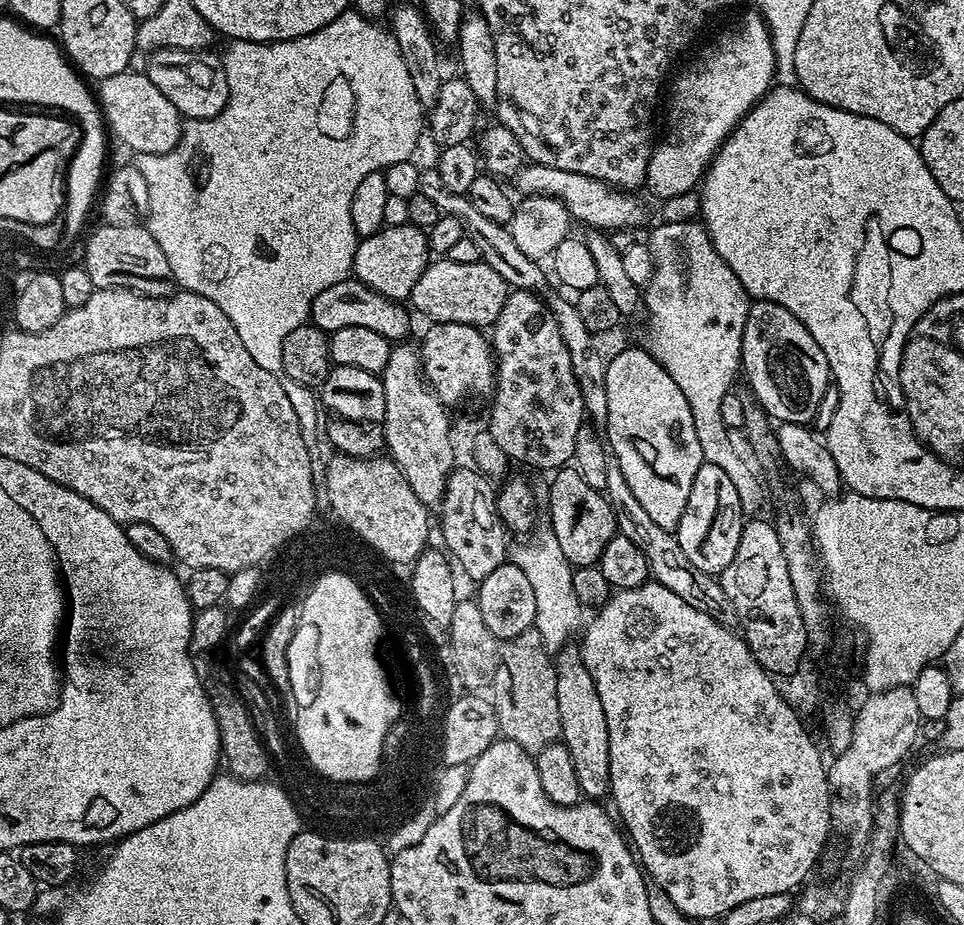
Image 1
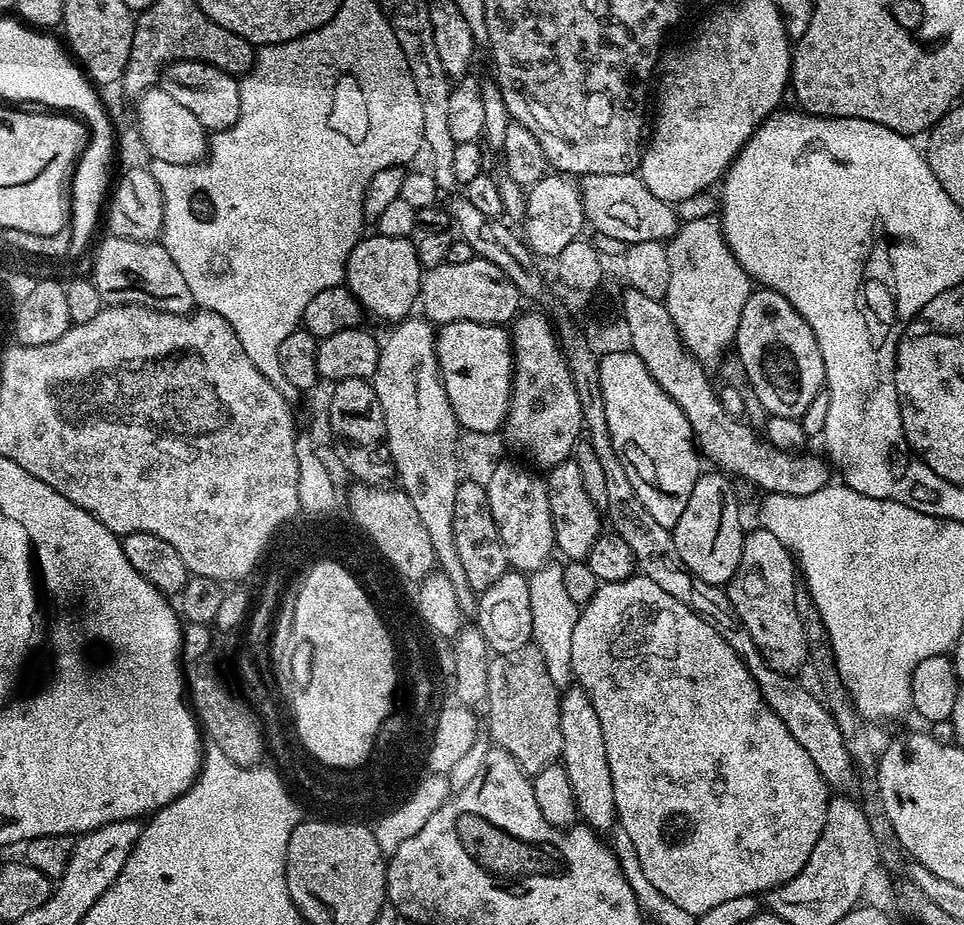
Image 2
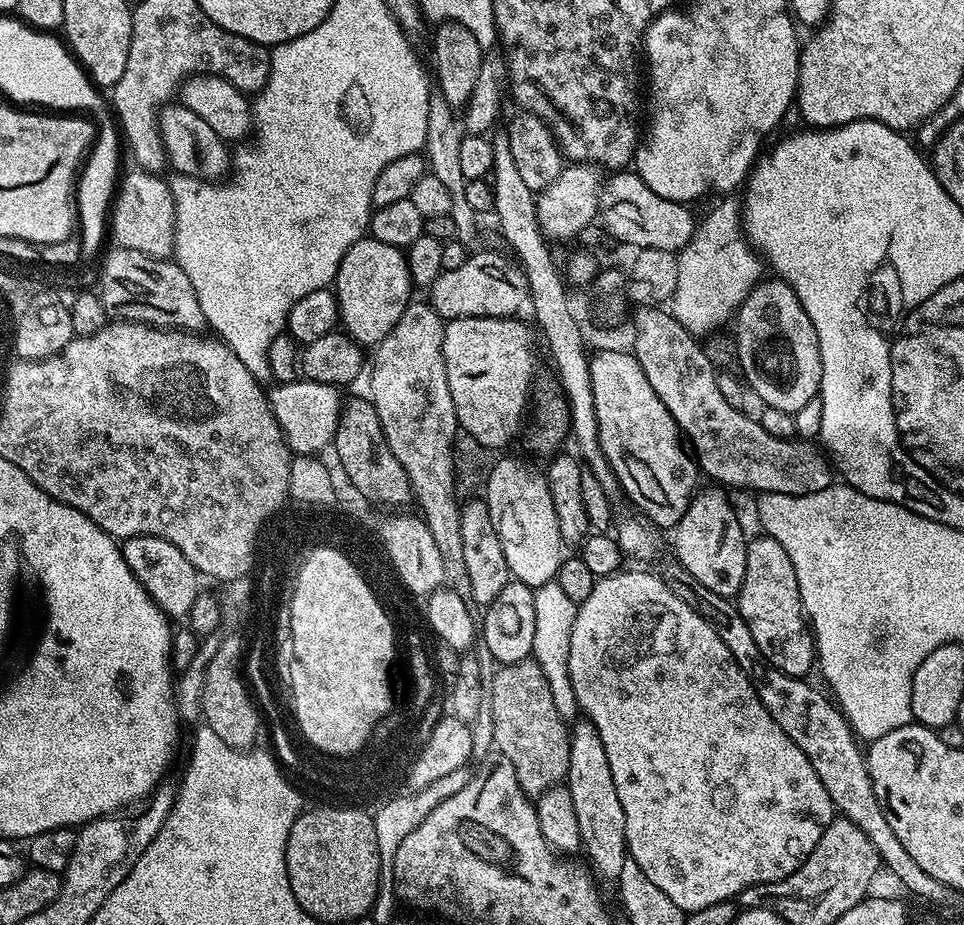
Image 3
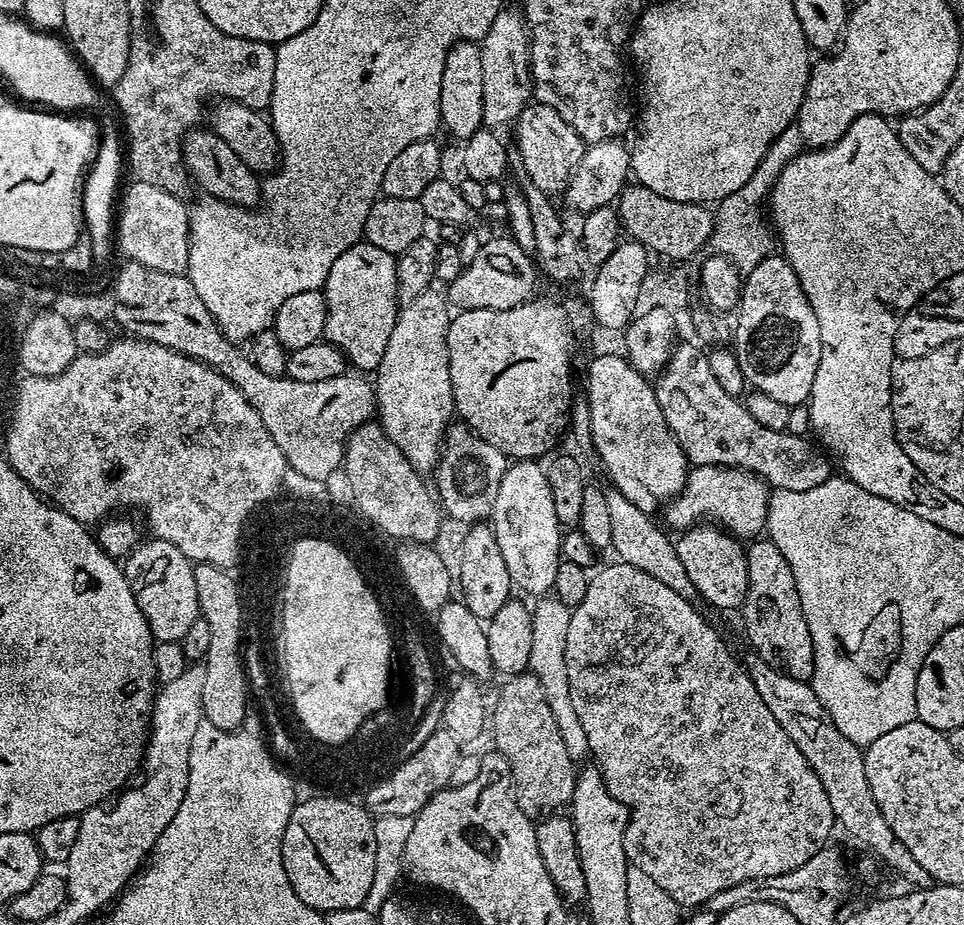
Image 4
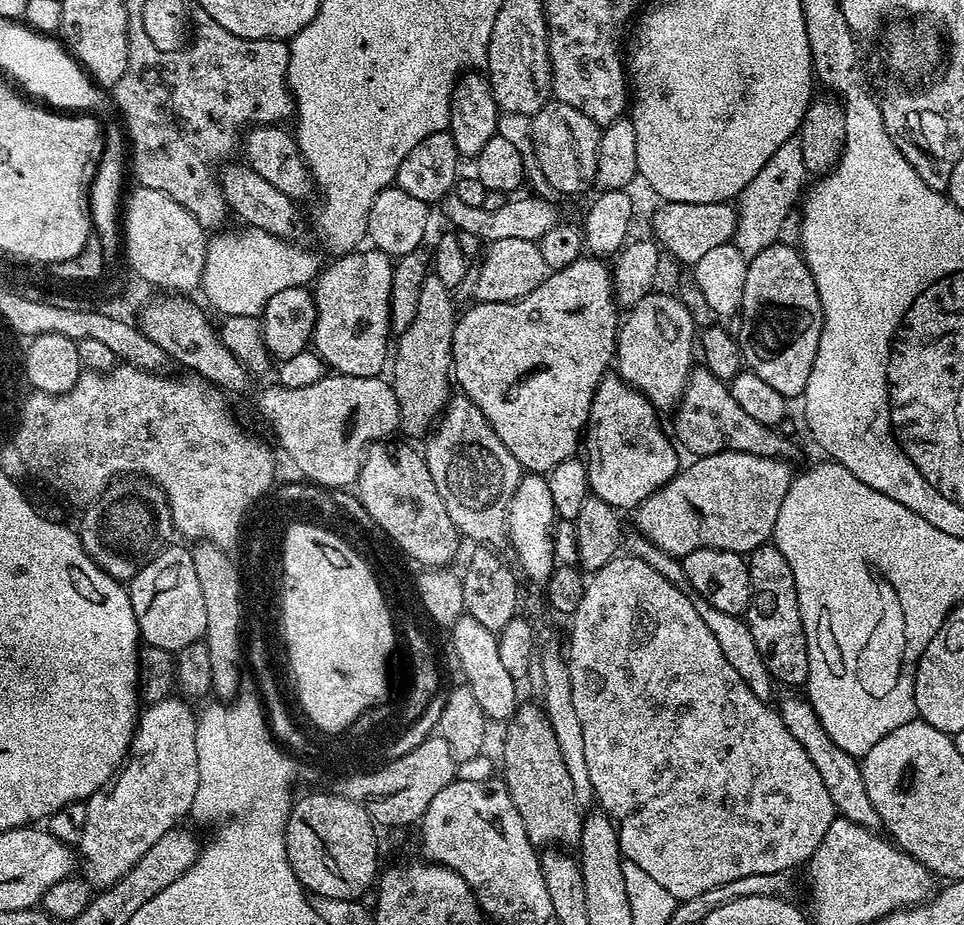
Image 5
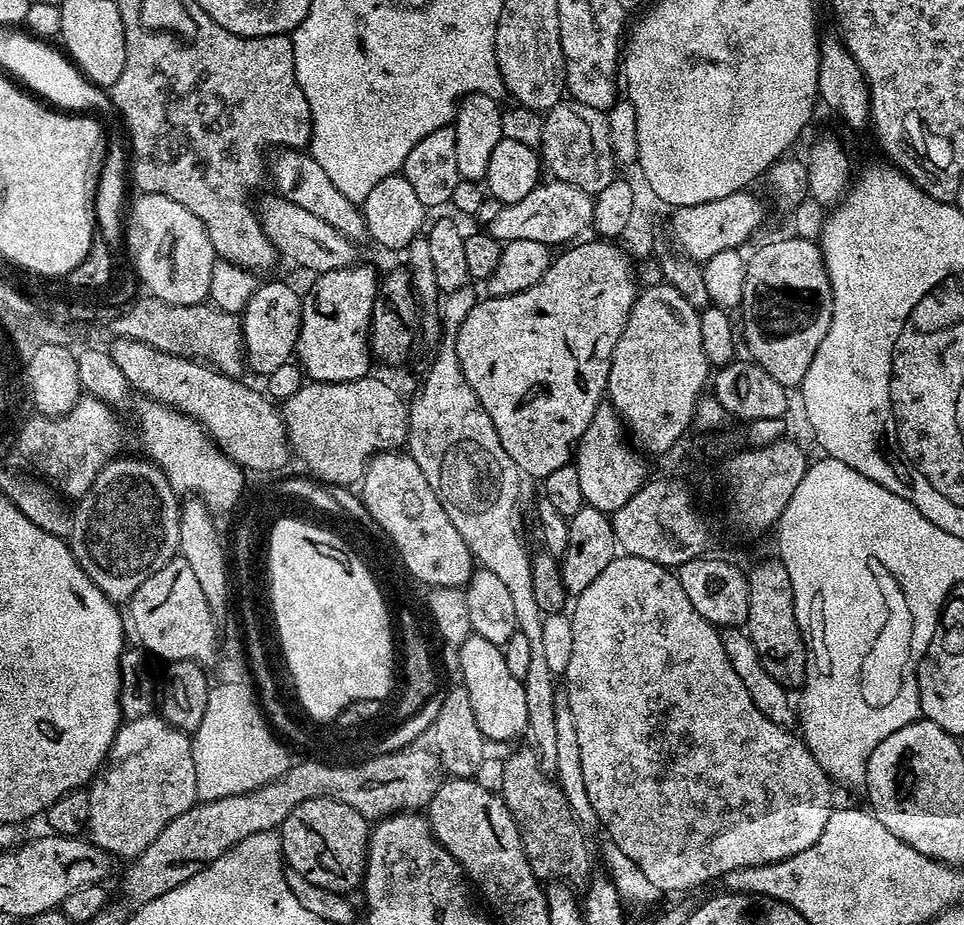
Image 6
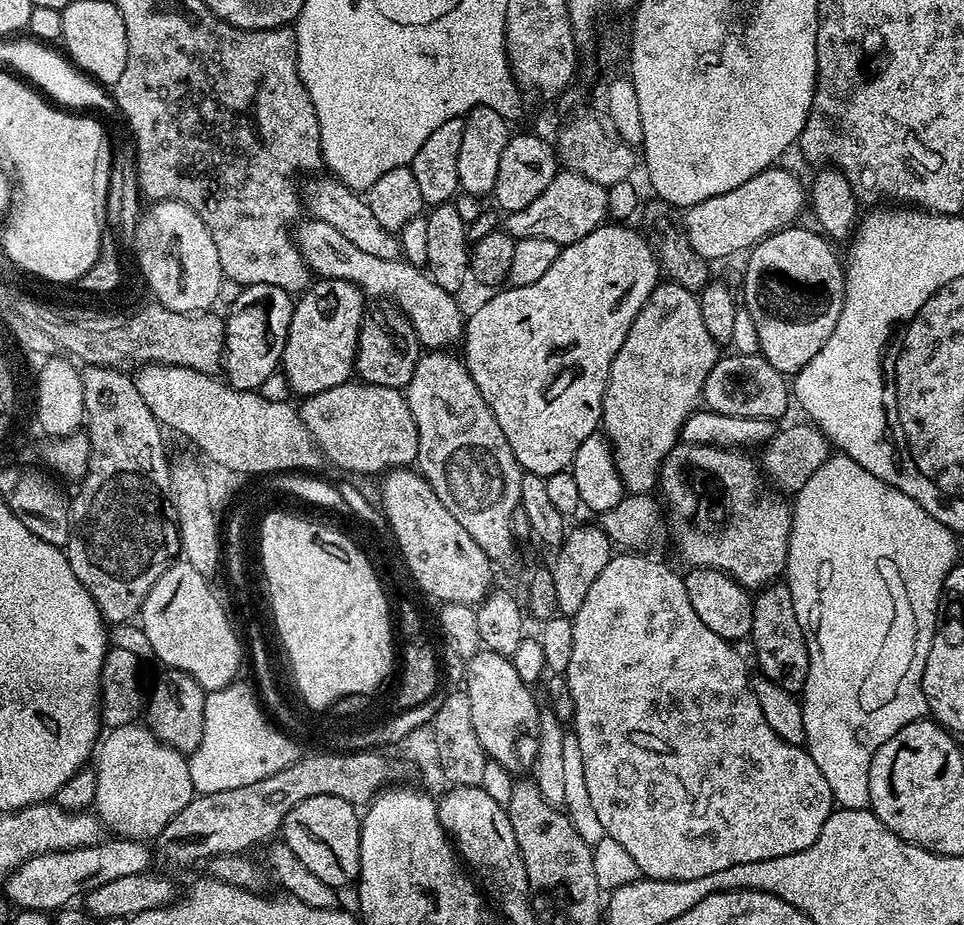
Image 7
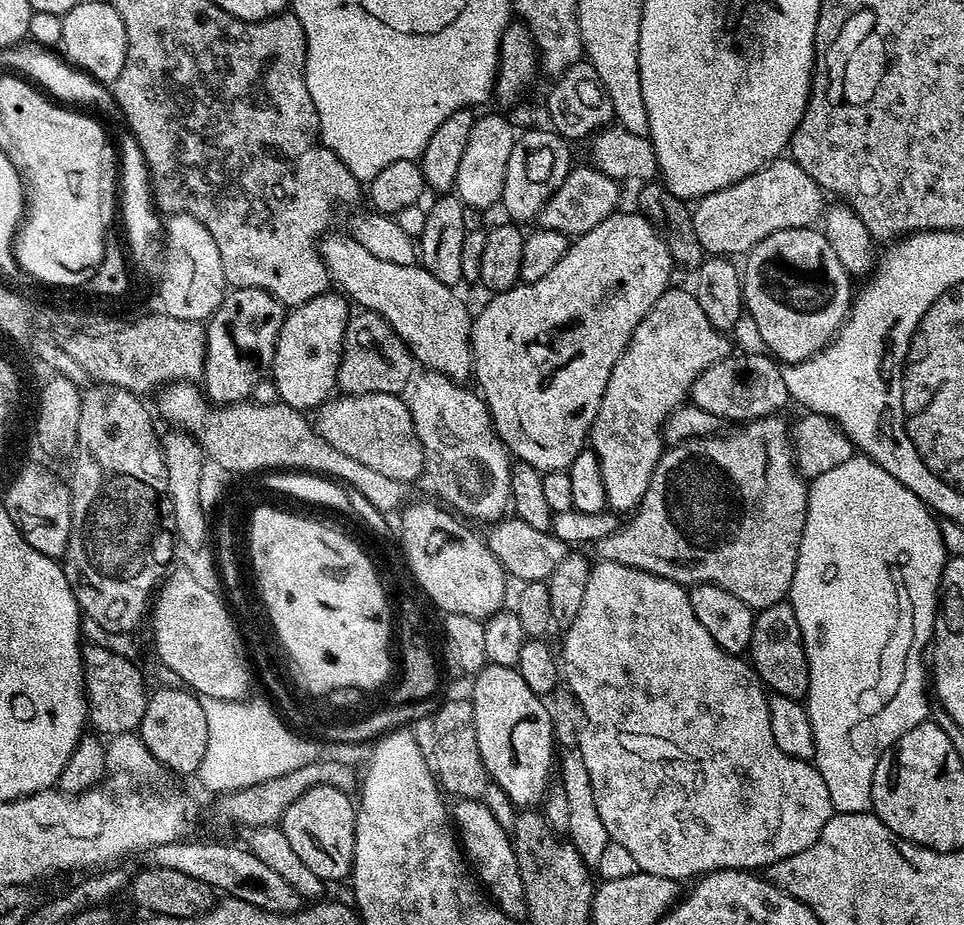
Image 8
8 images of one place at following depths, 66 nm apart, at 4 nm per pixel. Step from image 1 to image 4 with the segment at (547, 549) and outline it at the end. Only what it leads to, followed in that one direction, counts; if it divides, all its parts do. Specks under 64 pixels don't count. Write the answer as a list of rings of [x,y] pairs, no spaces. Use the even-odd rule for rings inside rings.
[[[548,594],[535,601],[532,608],[528,671],[534,678],[538,678],[538,682],[542,682],[542,691],[546,694],[546,702],[554,714],[559,732],[562,733],[562,743],[565,744],[566,751],[570,753],[573,762],[580,762],[589,755],[589,750],[586,730],[574,710],[574,701],[570,699],[570,677],[566,674],[566,634],[570,631],[571,617],[572,609],[555,595]]]

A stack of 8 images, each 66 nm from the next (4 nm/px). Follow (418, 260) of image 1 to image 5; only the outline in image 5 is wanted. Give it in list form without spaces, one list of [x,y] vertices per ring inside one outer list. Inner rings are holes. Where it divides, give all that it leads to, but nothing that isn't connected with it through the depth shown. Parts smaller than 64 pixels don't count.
[[[357,250],[354,252],[345,252],[337,255],[336,260],[332,265],[325,267],[323,271],[317,275],[314,281],[314,295],[316,297],[316,325],[312,331],[310,341],[311,347],[324,360],[325,365],[333,373],[342,376],[357,376],[358,378],[370,378],[371,376],[380,376],[385,371],[386,365],[390,360],[390,342],[388,346],[388,336],[392,332],[392,319],[390,318],[390,286],[392,285],[392,266],[393,261],[386,255],[385,252],[377,252],[375,250]]]

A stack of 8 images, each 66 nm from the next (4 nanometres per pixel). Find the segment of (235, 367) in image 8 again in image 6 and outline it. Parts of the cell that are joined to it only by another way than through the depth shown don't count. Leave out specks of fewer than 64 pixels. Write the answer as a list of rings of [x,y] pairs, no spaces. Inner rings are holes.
[[[272,280],[269,284],[261,283],[257,286],[242,313],[247,367],[253,368],[260,378],[266,378],[278,370],[278,366],[289,363],[296,350],[303,317],[304,300],[290,285]]]

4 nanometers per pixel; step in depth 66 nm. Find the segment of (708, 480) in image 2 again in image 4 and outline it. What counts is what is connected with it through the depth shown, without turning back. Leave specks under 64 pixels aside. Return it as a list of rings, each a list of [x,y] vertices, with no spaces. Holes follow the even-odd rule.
[[[700,522],[695,527],[681,531],[675,545],[686,575],[694,586],[698,586],[698,594],[705,605],[708,603],[716,608],[736,609],[743,605],[748,593],[748,558],[739,539],[715,523]]]

